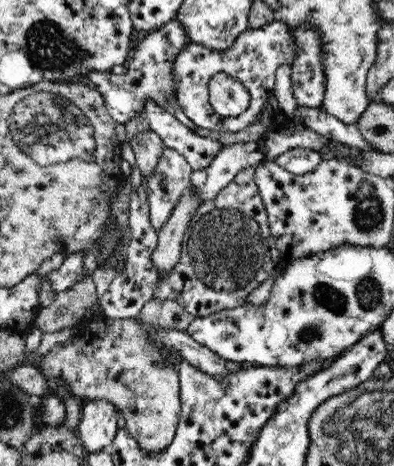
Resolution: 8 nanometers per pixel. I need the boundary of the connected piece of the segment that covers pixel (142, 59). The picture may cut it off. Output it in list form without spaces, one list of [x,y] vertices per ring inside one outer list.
[[[174,18],[134,43],[131,53],[133,57],[126,72],[122,74],[113,74],[111,71],[87,73],[89,79],[95,83],[97,90],[103,94],[107,113],[117,124],[125,126],[135,119],[146,118],[143,109],[149,101],[169,110],[169,103],[176,99],[177,59],[188,49],[189,42],[191,42],[187,34],[185,25]]]

